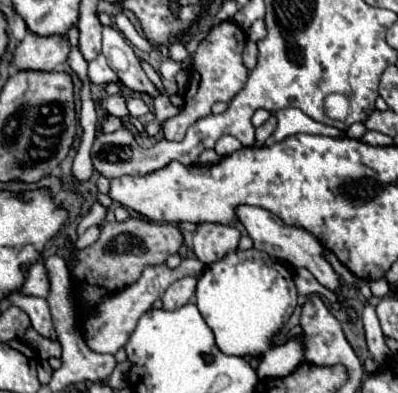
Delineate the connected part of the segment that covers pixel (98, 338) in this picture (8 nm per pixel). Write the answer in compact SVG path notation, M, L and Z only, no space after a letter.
M184 259L176 269L170 269L168 265L146 267L142 277L134 285L118 291L116 295L110 295L104 303L100 303L100 307L96 307L96 315L92 315L92 319L88 319L88 323L84 323L84 341L96 353L114 355L130 339L140 315L146 313L148 309L152 309L152 303L158 297L162 297L162 293L166 291L168 285L172 285L176 279L182 279L184 275L200 275L202 271L204 271L204 265L198 259Z

